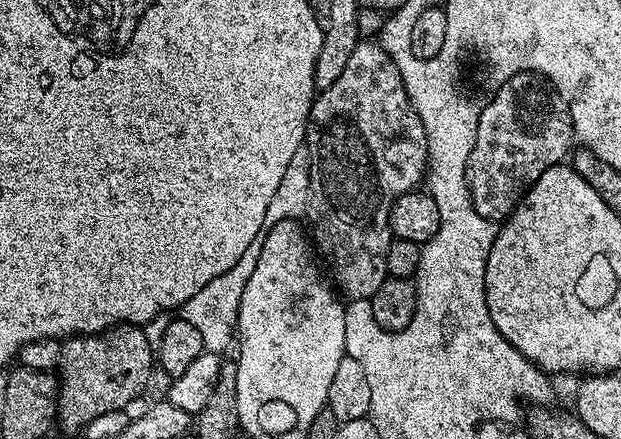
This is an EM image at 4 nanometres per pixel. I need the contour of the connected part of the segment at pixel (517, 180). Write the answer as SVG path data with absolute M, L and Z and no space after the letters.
M531 72L516 74L513 78L505 78L495 89L496 95L488 103L483 103L480 111L478 136L474 140L474 148L470 152L470 160L468 161L468 187L470 188L470 196L472 197L474 208L478 212L478 216L487 218L493 224L500 224L503 223L504 219L512 213L512 209L524 198L524 193L534 185L538 180L538 176L542 176L542 172L546 172L546 168L561 165L569 157L570 151L574 146L574 135L572 132L572 113L568 111L567 102L539 74Z

